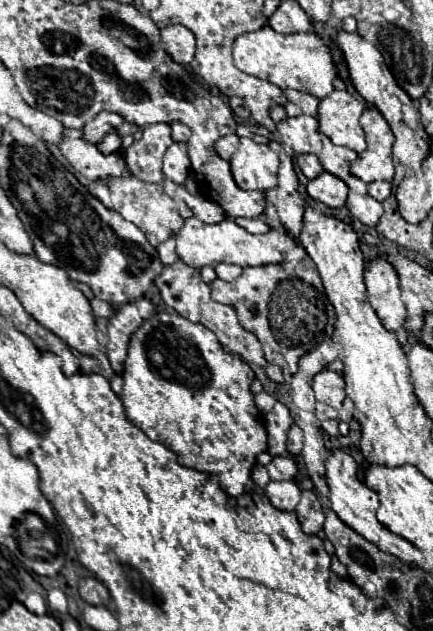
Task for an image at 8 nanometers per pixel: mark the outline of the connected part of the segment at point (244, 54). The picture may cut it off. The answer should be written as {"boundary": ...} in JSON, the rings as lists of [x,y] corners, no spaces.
{"boundary":[[[262,26],[260,30],[256,32],[246,32],[246,34],[240,34],[234,44],[232,44],[232,62],[238,70],[250,74],[250,76],[256,76],[256,78],[262,78],[274,86],[278,86],[280,90],[286,90],[286,88],[294,88],[294,90],[300,90],[300,92],[308,92],[316,98],[326,98],[334,86],[332,86],[332,80],[336,78],[336,72],[338,72],[338,66],[334,62],[334,56],[332,56],[332,50],[320,40],[318,34],[312,34],[312,32],[300,32],[300,34],[278,34],[274,32],[270,26]]]}

